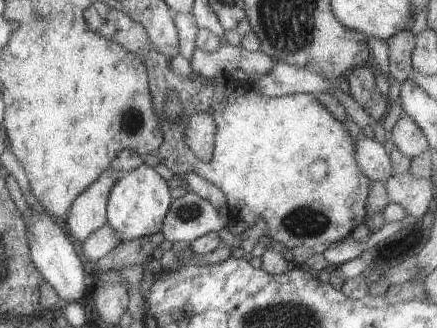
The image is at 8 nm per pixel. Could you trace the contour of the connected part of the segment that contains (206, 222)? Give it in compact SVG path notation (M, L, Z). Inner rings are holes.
M189 190L171 200L161 231L165 240L191 242L207 232L220 232L225 226L219 211Z

